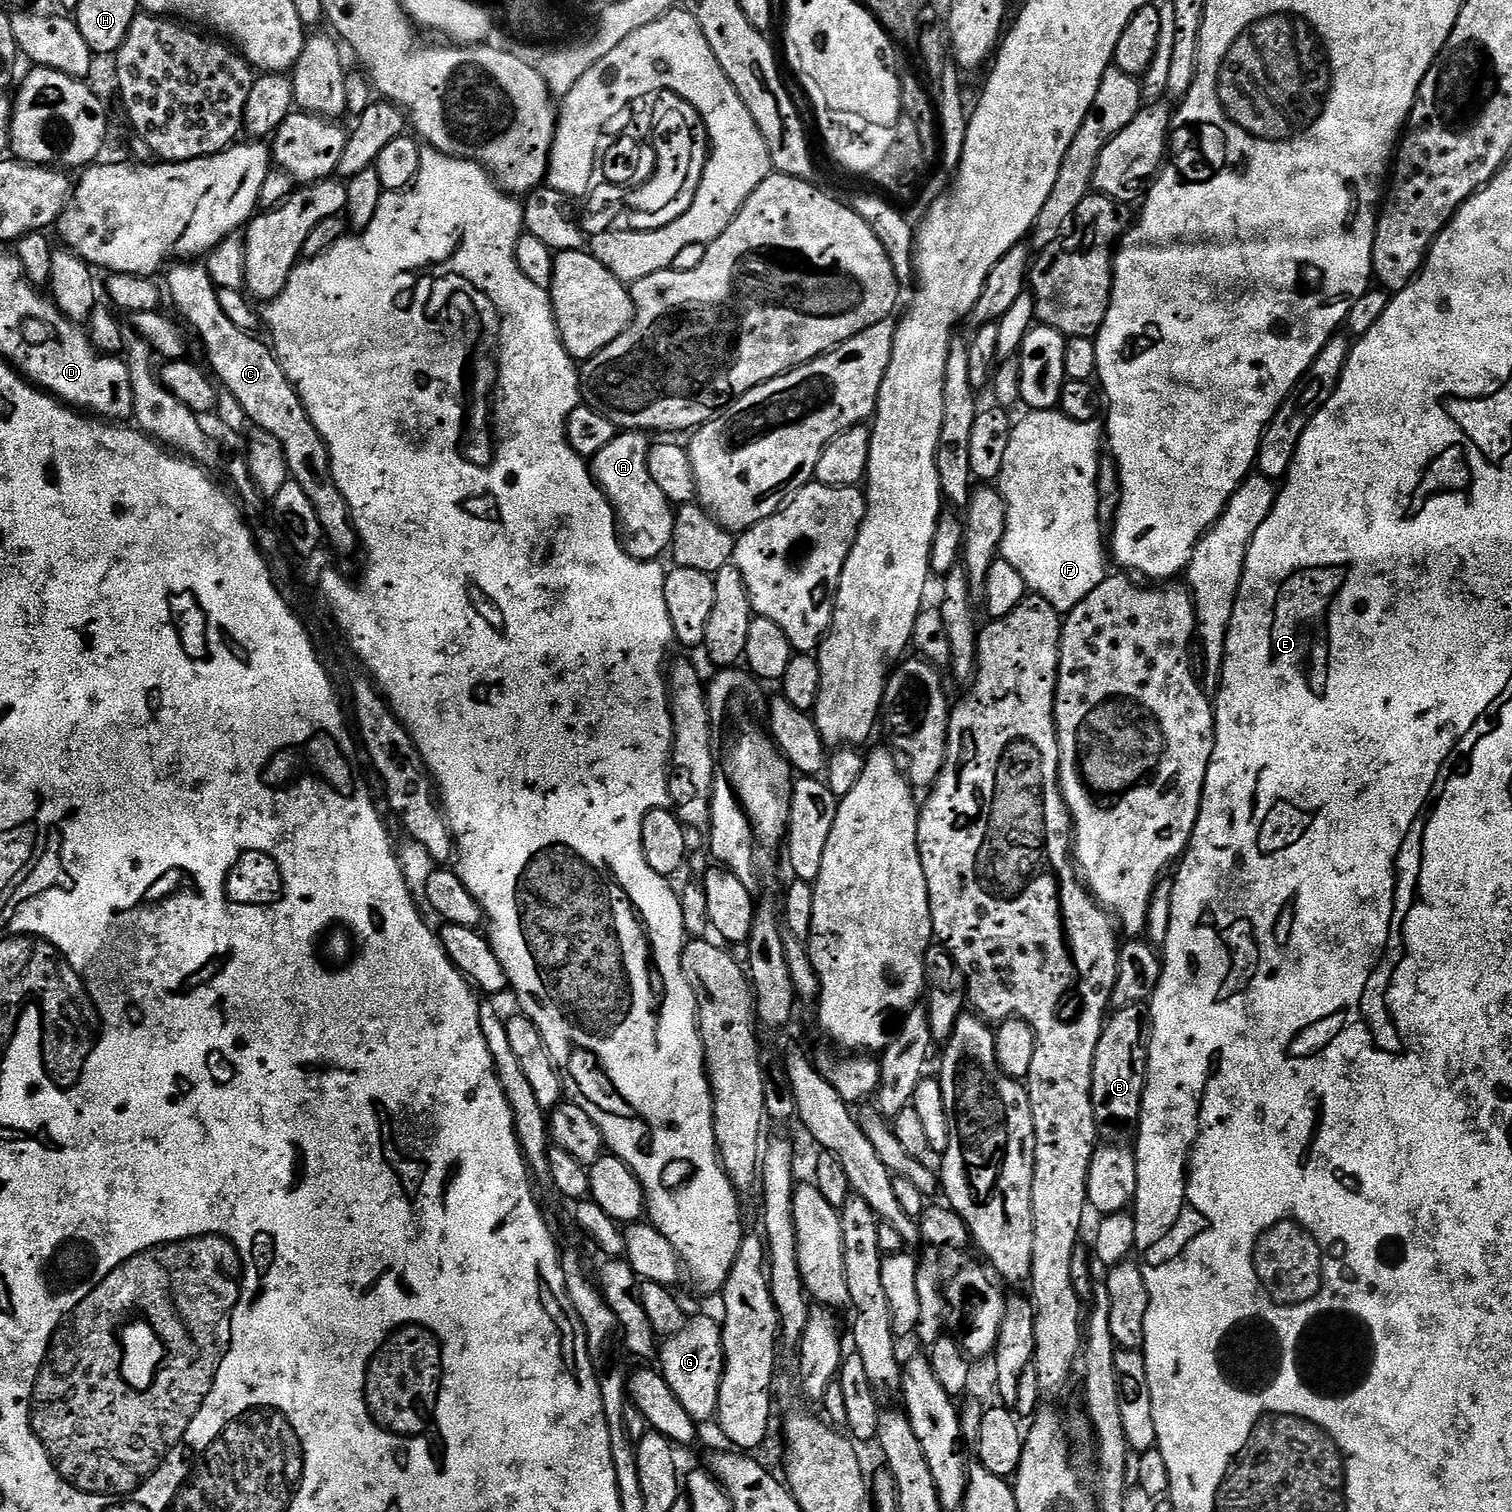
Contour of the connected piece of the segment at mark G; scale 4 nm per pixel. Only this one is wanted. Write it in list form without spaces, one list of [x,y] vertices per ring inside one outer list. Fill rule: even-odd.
[[[696,1316],[685,1319],[678,1334],[667,1337],[659,1345],[659,1355],[664,1356],[664,1365],[658,1371],[663,1376],[666,1386],[674,1390],[674,1398],[686,1406],[686,1414],[696,1421],[697,1425],[713,1423],[718,1410],[718,1390],[722,1386],[724,1373],[724,1343],[722,1328],[712,1316]]]

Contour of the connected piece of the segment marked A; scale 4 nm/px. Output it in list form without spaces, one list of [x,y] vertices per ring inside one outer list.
[[[623,431],[617,434],[596,456],[591,457],[592,478],[616,511],[618,528],[624,537],[626,554],[636,560],[660,560],[672,547],[676,514],[674,505],[662,494],[658,482],[650,478],[648,449],[650,436],[646,432]]]

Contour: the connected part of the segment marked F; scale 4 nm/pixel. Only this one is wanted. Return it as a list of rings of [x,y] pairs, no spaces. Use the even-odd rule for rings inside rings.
[[[1028,410],[1025,413],[1020,421],[1017,419],[1012,425],[1009,446],[998,477],[998,491],[1008,508],[999,555],[1010,562],[1018,574],[1022,574],[1035,595],[1046,598],[1046,602],[1050,602],[1057,612],[1067,614],[1074,610],[1074,606],[1078,606],[1078,602],[1082,602],[1082,598],[1086,598],[1086,594],[1090,594],[1090,590],[1103,582],[1109,571],[1106,540],[1100,537],[1102,527],[1098,520],[1096,489],[1102,455],[1102,428],[1096,422],[1078,422],[1059,410]]]

